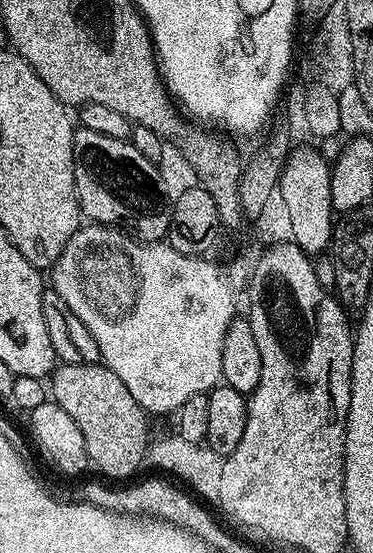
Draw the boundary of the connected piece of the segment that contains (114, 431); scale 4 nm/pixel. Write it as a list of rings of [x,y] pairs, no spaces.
[[[102,362],[97,363],[59,363],[49,376],[49,395],[69,417],[73,417],[73,422],[77,424],[77,429],[81,429],[81,437],[85,437],[85,453],[87,454],[90,466],[96,467],[103,476],[111,481],[127,481],[132,478],[138,467],[144,466],[144,459],[149,444],[147,437],[148,412],[137,401],[133,401],[133,393],[125,389],[121,377],[113,373]]]

